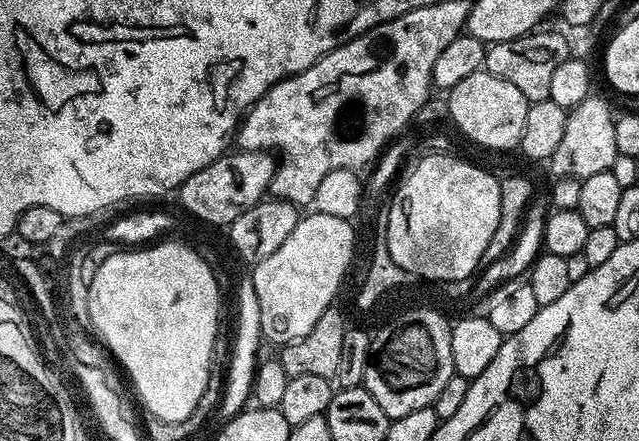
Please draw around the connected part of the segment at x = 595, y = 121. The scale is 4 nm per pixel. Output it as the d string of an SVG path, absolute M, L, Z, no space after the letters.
M590 96L584 98L578 106L567 113L567 128L559 139L559 148L547 160L547 166L553 169L552 177L586 178L596 176L598 172L612 170L617 159L615 148L615 110L612 110L601 98Z

